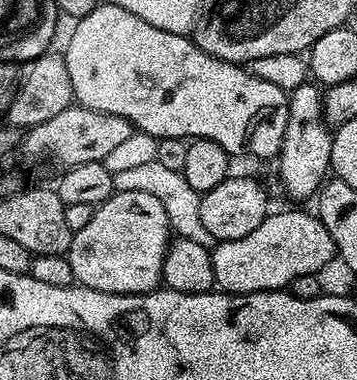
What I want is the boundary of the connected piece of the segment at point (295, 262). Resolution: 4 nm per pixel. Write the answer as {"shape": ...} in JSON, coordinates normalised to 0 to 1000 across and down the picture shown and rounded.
{"shape":[[[779,555],[770,561],[748,563],[739,582],[728,582],[728,592],[717,592],[717,603],[706,603],[706,613],[695,613],[695,624],[661,624],[658,629],[619,632],[591,658],[588,674],[594,676],[594,718],[599,721],[599,742],[608,763],[639,776],[692,776],[695,771],[717,771],[720,766],[787,766],[810,758],[818,739],[829,739],[829,729],[852,729],[854,724],[891,724],[899,716],[899,703],[913,703],[924,692],[924,679],[938,679],[941,663],[936,658],[936,626],[919,613],[913,595],[891,579],[888,563],[857,555]]]}

